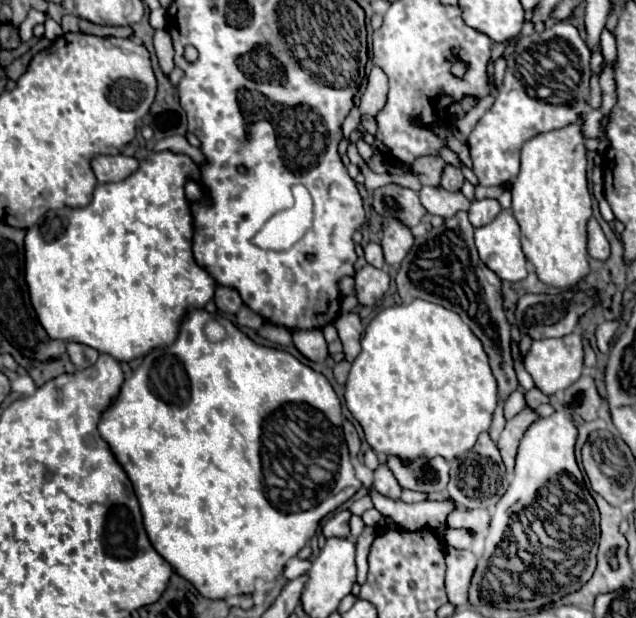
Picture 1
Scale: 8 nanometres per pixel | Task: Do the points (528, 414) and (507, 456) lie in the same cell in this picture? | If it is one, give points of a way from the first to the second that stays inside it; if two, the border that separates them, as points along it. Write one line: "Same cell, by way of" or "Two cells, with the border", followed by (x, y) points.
Same cell, by way of (514, 434)

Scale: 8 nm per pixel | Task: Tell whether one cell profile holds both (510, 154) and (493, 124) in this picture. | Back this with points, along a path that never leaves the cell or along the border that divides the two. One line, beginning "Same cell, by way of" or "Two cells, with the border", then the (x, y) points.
Same cell, by way of (507, 145)

